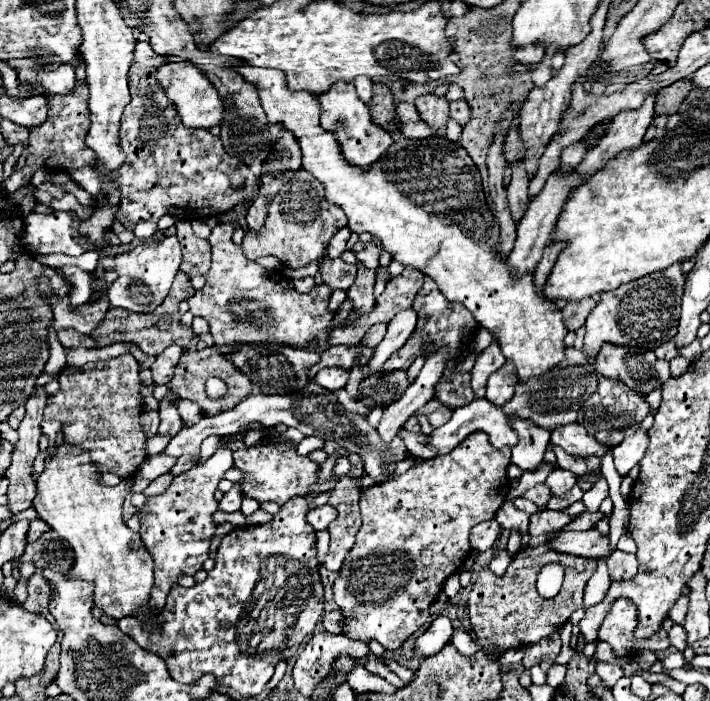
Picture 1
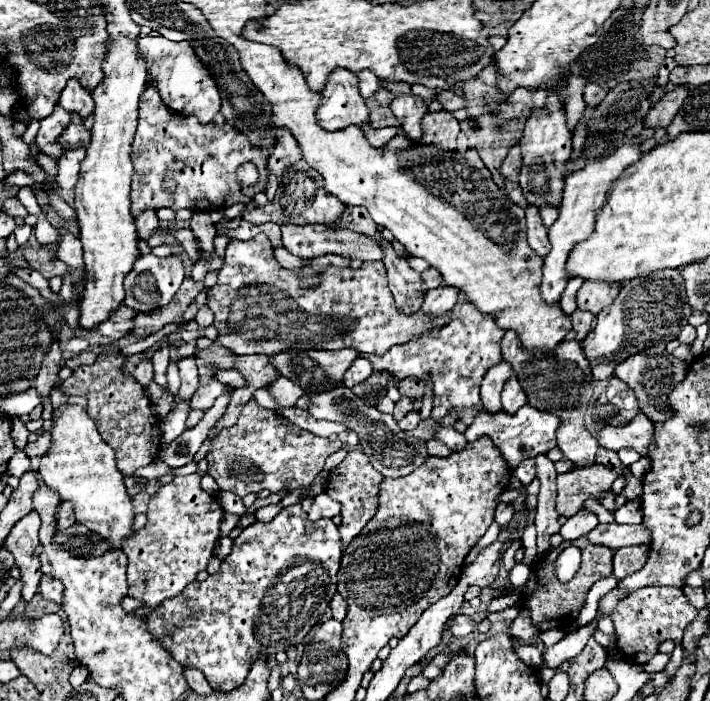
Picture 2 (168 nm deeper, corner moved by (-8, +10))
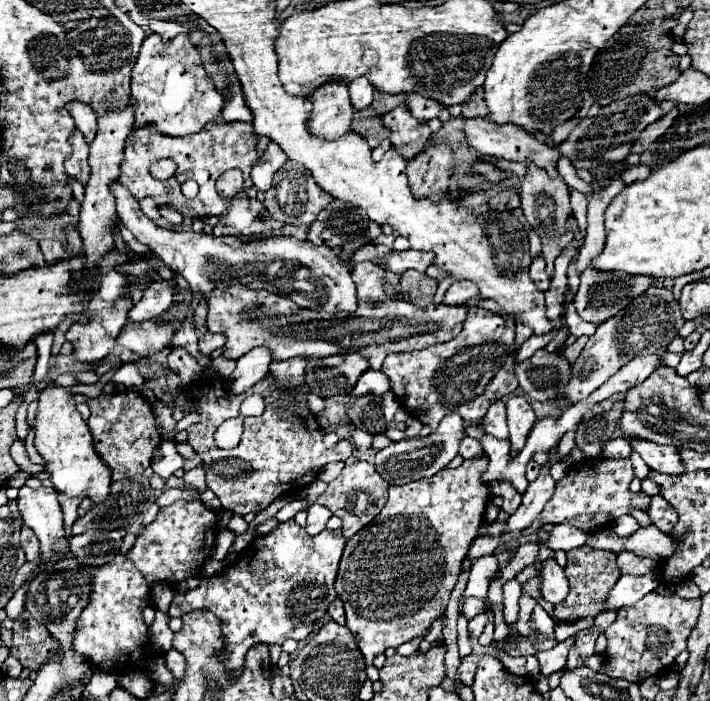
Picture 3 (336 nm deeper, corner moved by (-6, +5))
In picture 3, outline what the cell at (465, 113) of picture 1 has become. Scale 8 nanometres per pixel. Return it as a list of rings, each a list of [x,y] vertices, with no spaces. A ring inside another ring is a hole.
[[[408,95],[406,105],[408,105],[408,109],[412,111],[412,115],[416,119],[424,119],[424,121],[434,119],[434,117],[438,117],[438,113],[442,109],[448,109],[446,105],[442,105],[442,103],[434,101],[434,99],[424,99],[422,95]]]

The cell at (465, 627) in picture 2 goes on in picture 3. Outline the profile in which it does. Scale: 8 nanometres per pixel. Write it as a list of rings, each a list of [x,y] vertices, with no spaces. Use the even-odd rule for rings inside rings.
[[[480,613],[480,615],[472,617],[472,619],[468,621],[468,633],[470,633],[470,637],[472,637],[472,639],[474,639],[474,637],[480,637],[480,633],[482,633],[482,629],[484,629],[486,623],[488,623],[488,615],[486,615],[486,613]]]

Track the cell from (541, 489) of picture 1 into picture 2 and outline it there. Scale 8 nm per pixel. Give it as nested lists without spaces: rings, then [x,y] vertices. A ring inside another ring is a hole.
[[[604,464],[592,466],[576,466],[566,474],[558,474],[558,498],[556,498],[556,512],[560,516],[574,516],[584,508],[588,498],[602,500],[604,492],[612,492],[612,482],[620,476],[606,468]]]

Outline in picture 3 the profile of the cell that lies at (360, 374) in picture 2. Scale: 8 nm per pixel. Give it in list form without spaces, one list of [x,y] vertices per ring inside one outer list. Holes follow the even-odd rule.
[[[366,371],[366,375],[360,375],[356,387],[354,387],[354,395],[360,397],[360,395],[366,395],[366,393],[376,393],[376,395],[382,395],[390,389],[390,381],[386,379],[386,375],[382,371]]]

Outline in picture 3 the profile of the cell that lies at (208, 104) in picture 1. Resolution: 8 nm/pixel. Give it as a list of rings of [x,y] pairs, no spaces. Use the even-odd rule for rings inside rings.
[[[148,35],[142,43],[142,51],[132,69],[132,103],[136,103],[136,123],[142,127],[154,123],[164,135],[192,135],[198,133],[206,123],[220,115],[224,97],[216,91],[212,79],[206,75],[204,65],[196,47],[188,35],[178,35],[172,43],[164,45],[160,35]]]

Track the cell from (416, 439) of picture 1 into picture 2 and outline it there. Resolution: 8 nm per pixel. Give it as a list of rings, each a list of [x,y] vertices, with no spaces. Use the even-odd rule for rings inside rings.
[[[454,426],[440,428],[440,430],[434,434],[434,438],[436,438],[436,440],[442,440],[442,442],[444,442],[448,448],[452,448],[454,452],[464,450],[464,448],[468,446],[466,436],[464,436],[464,434],[460,434],[460,432],[456,432],[456,428],[454,428]]]

